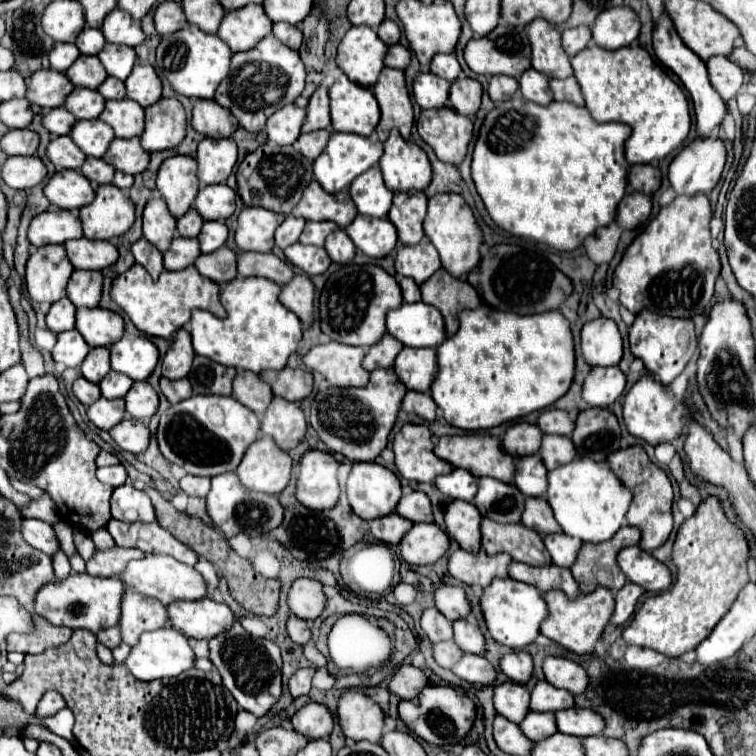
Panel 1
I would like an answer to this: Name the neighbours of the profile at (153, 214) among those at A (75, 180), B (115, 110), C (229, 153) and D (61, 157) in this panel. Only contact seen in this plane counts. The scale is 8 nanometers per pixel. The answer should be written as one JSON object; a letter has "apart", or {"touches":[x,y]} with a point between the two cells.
{"A":"apart","B":"apart","C":"apart","D":"apart"}

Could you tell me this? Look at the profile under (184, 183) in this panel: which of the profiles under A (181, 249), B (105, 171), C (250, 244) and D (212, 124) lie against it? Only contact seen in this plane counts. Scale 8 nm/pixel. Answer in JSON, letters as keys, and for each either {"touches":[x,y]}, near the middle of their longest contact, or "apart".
{"A":"apart","B":"apart","C":"apart","D":"apart"}

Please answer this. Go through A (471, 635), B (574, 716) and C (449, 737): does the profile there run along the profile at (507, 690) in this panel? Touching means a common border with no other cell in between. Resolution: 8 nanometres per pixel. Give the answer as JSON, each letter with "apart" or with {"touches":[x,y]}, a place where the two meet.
{"A":"apart","B":"apart","C":"apart"}

